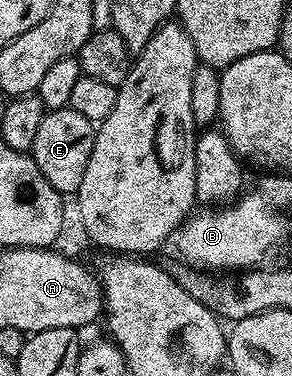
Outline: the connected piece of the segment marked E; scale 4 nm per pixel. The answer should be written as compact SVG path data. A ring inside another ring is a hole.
M69 106L47 111L40 126L36 129L36 138L32 155L40 174L57 192L77 193L80 182L84 182L84 170L88 170L88 158L92 158L94 145L95 121L76 114Z

